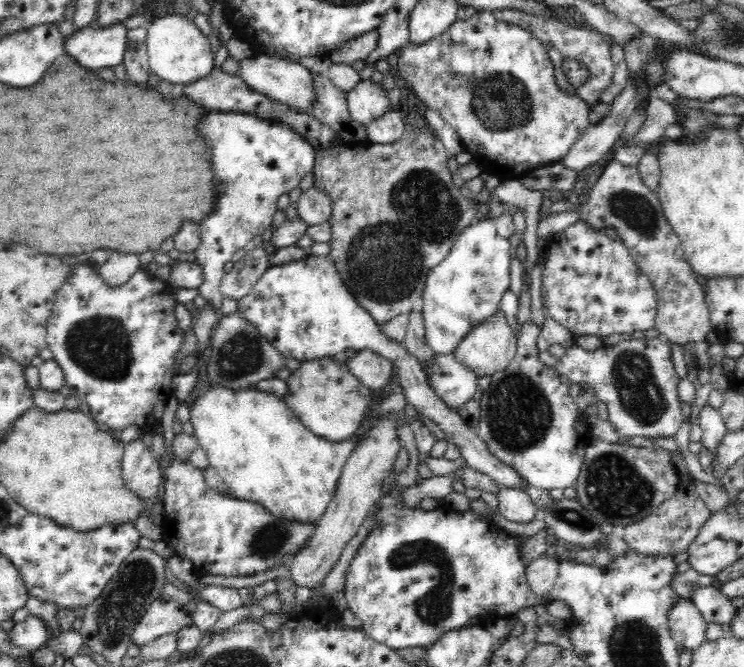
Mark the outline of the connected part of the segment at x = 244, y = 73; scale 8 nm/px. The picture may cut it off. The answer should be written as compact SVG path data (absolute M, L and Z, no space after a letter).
M257 52L252 57L244 58L238 62L239 68L236 75L252 90L264 93L277 102L293 106L297 110L304 110L304 112L308 112L310 106L314 104L312 75L310 75L311 72L304 68L304 66Z

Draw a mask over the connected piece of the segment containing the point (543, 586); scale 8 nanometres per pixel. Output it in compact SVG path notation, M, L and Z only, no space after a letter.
M540 555L525 566L527 583L538 596L549 596L558 571L559 561L556 555Z

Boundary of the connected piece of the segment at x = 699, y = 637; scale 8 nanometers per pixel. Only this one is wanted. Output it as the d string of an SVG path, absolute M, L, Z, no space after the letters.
M676 596L675 604L670 608L668 630L678 648L696 650L696 646L705 640L706 622L689 598Z

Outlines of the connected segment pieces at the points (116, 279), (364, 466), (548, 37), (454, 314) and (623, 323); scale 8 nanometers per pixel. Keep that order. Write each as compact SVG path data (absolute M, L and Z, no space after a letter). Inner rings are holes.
M114 252L108 262L97 268L104 285L119 287L126 284L142 265L138 254Z
M389 413L380 416L367 437L351 452L342 470L332 501L317 521L316 534L300 552L292 558L291 579L296 586L307 586L313 590L319 588L324 578L340 560L347 544L358 534L362 522L378 500L383 496L382 488L389 477L396 454L400 450L396 435L396 416Z
M514 9L495 10L493 14L498 21L520 26L523 30L529 31L535 38L542 41L553 67L554 83L558 85L560 90L568 93L568 95L576 95L576 97L590 105L590 108L603 102L601 100L602 93L612 84L612 78L615 74L615 66L610 54L610 43L605 36L596 31L588 32L588 30L566 26L562 22L557 22L557 20L545 20L544 18L529 16ZM565 59L576 59L590 69L590 76L583 91L574 88L568 83L568 79L566 79L566 75L562 71L562 62Z
M492 218L478 220L458 234L454 246L443 262L430 270L423 290L423 309L421 311L425 328L424 345L430 347L434 354L453 352L460 338L464 338L471 328L482 324L486 318L490 318L490 314L494 314L501 306L500 298L508 290L510 284L510 247L508 239L498 234Z
M580 220L556 233L556 240L560 250L548 250L541 275L541 300L546 318L549 317L564 326L575 340L579 336L588 335L601 339L611 334L632 335L635 330L655 328L654 289L615 232L609 229L596 230Z

